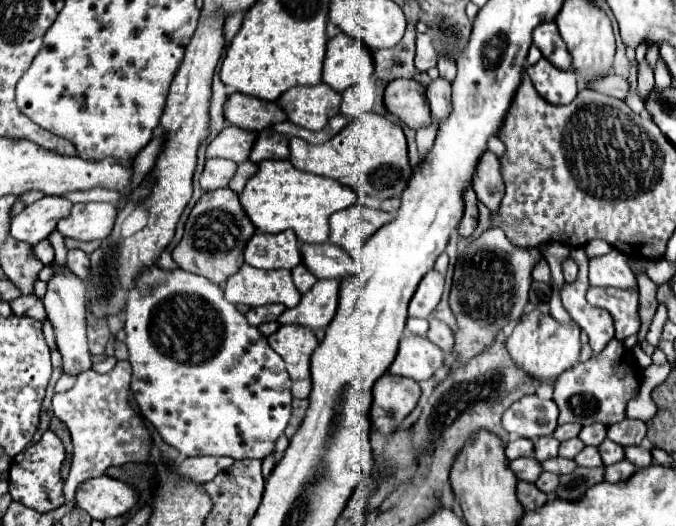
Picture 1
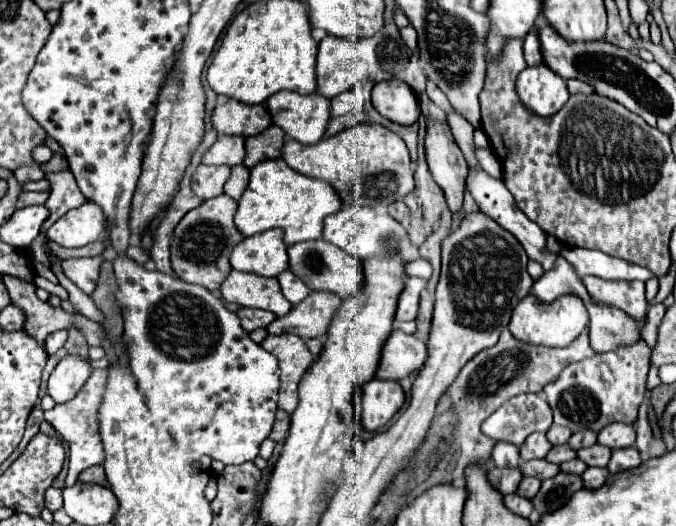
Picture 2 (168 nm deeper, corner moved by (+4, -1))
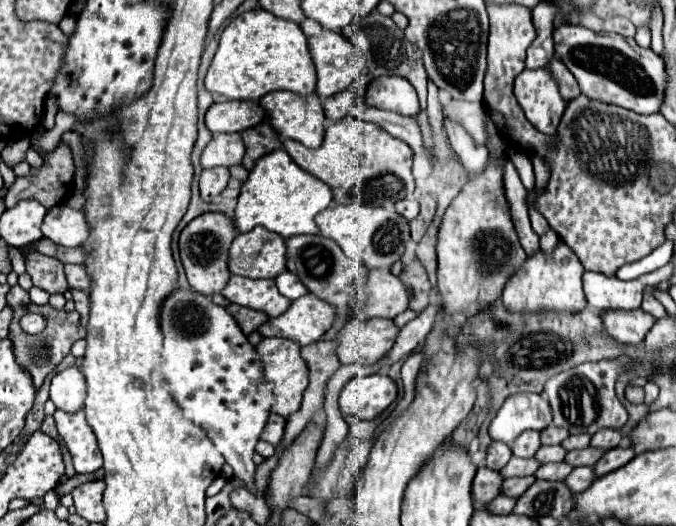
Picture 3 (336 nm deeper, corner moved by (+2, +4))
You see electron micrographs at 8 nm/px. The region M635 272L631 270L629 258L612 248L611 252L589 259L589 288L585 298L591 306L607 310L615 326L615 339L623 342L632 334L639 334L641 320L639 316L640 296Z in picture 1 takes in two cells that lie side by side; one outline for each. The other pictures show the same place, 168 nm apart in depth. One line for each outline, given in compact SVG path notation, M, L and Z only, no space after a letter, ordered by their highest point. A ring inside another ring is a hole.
M612 248L607 254L589 259L589 285L629 289L637 287L637 280L629 258Z
M589 285L585 298L591 306L607 310L611 315L616 340L623 342L632 334L639 334L641 328L639 289L603 288Z

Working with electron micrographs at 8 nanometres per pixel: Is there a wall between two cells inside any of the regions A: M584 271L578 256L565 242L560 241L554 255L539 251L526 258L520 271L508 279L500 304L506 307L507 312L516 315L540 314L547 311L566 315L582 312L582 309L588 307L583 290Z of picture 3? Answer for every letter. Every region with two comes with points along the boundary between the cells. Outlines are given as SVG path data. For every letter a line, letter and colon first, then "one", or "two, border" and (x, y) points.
A: one

